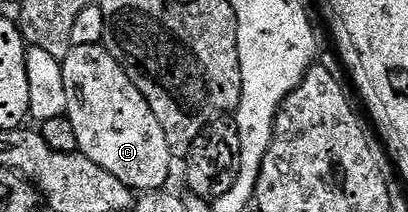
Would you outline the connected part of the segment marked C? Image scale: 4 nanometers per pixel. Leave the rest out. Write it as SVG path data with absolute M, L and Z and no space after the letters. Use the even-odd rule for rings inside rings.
M101 43L95 45L73 46L65 59L60 60L63 85L66 87L67 116L75 129L78 138L77 151L86 155L95 165L107 169L111 177L119 177L123 185L133 188L134 192L159 191L166 186L169 170L173 167L175 156L169 150L169 142L163 133L163 125L151 113L151 105L139 93L139 89L131 81L131 77L111 57L111 53Z

